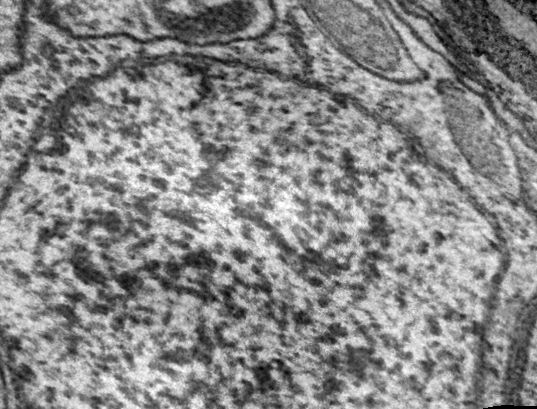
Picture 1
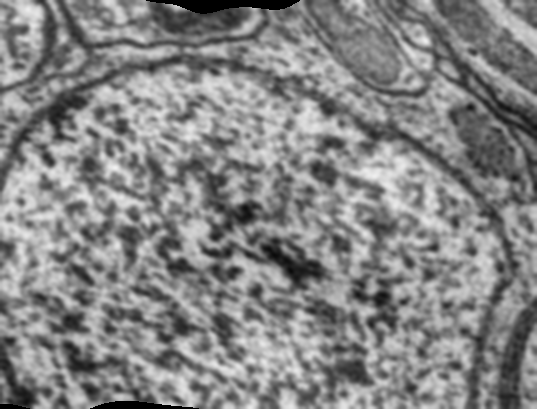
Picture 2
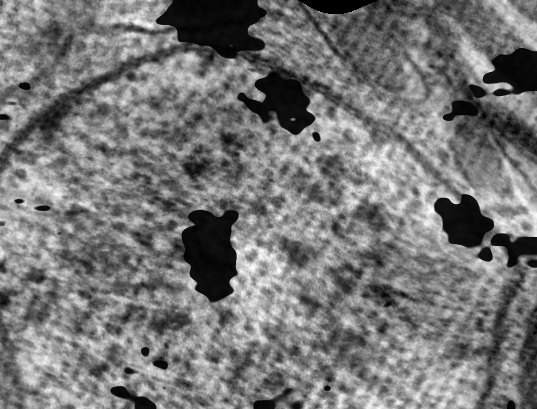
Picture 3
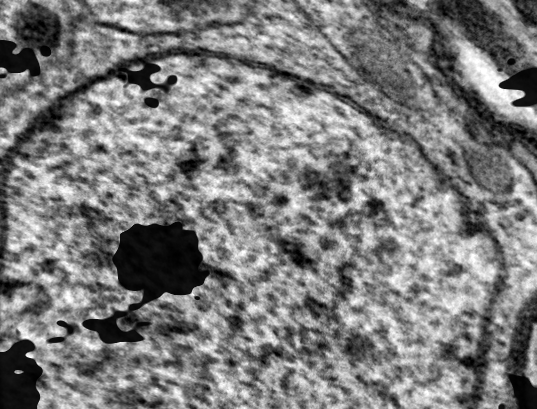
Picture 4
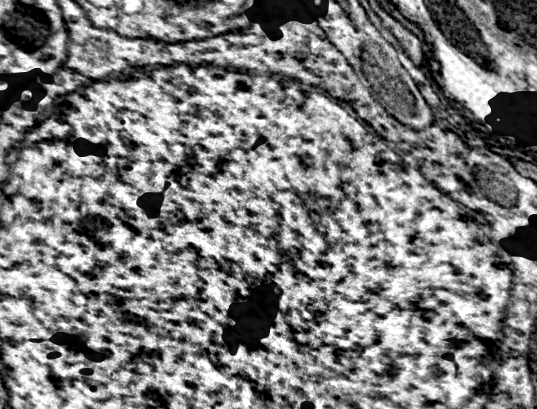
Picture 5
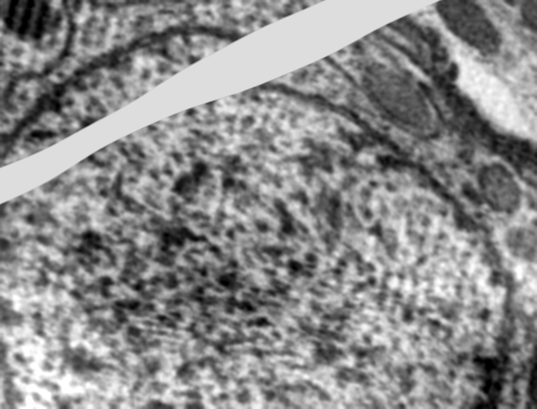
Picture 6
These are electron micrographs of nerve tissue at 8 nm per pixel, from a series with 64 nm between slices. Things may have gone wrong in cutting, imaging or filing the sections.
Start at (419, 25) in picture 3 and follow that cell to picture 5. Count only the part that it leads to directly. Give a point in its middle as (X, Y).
(411, 45)

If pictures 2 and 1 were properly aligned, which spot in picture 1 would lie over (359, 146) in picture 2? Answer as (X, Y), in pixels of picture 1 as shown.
(367, 136)

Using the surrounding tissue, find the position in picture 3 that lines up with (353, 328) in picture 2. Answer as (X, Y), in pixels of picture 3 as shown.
(351, 320)

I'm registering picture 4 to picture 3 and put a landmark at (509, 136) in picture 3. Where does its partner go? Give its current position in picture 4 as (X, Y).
(518, 135)

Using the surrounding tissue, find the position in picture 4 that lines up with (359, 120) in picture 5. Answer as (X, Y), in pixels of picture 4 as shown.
(364, 113)

